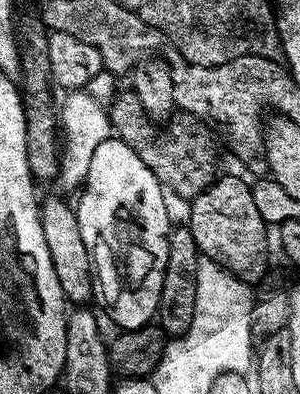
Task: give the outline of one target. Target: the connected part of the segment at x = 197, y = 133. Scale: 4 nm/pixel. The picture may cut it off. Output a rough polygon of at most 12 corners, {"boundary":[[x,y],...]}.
{"boundary":[[133,90],[109,104],[114,135],[159,183],[200,196],[219,152],[198,116],[172,115],[163,132]]}

